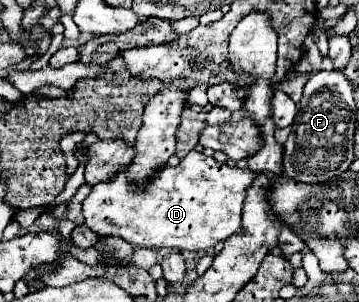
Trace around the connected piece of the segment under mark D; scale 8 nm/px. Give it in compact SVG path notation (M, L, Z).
M198 151L188 153L180 161L178 167L162 167L154 181L144 189L130 185L124 171L114 177L110 183L98 183L92 187L92 193L82 203L85 225L100 237L119 236L128 243L136 243L140 247L156 247L156 249L178 249L178 251L204 251L216 247L216 243L226 241L234 233L242 233L242 205L246 199L246 189L252 185L256 173L250 169L234 169L226 163L214 161L214 157L206 157Z

